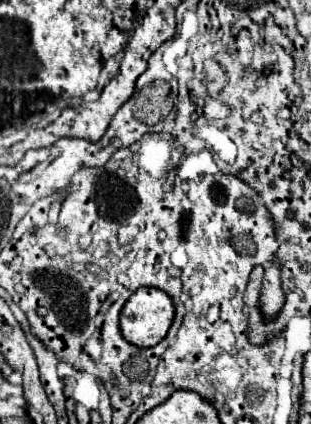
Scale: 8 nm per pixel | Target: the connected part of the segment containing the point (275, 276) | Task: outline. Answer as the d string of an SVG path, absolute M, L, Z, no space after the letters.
M271 265L265 269L263 287L261 287L261 309L267 319L273 319L277 311L283 307L283 291L281 291L281 277L279 267Z

